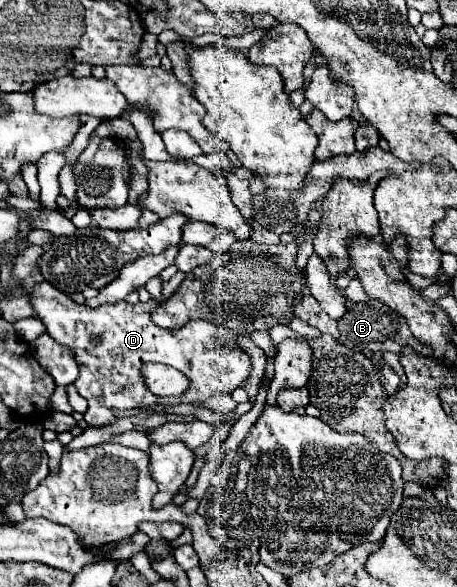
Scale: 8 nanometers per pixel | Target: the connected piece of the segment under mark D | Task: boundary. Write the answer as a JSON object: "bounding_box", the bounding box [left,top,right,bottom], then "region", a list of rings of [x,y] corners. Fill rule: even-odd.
{"bounding_box":[29,282,251,426],"region":[[[37,282],[29,302],[35,316],[47,326],[49,336],[75,350],[81,370],[75,388],[89,402],[85,420],[91,426],[103,426],[109,422],[113,418],[111,410],[129,410],[151,404],[174,406],[185,402],[207,402],[215,392],[233,392],[251,370],[251,358],[241,348],[217,344],[217,336],[225,336],[227,342],[231,342],[231,332],[217,328],[213,322],[191,320],[179,330],[155,326],[151,322],[151,312],[159,306],[155,300],[149,300],[147,304],[129,304],[121,300],[93,310],[85,304],[73,302],[49,282]],[[93,336],[99,336],[101,342],[93,344]],[[147,362],[161,362],[181,370],[189,378],[189,390],[181,396],[153,396],[141,376],[141,366]]]}

